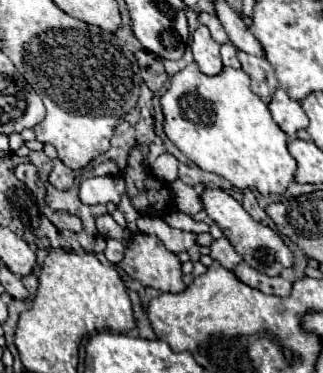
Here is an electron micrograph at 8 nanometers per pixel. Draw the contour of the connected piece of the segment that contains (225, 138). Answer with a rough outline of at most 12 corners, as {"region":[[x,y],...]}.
{"region":[[192,62],[160,98],[168,138],[240,190],[296,160],[244,70]]}

